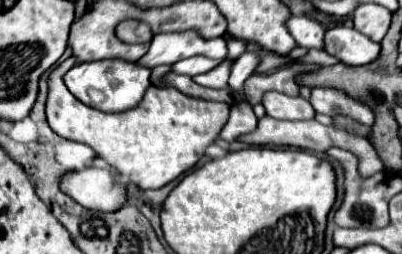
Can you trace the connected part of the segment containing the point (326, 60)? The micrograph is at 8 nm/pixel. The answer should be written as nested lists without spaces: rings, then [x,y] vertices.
[[[310,49],[306,55],[297,58],[296,61],[314,63],[321,66],[331,66],[340,62],[336,57],[329,55],[326,51],[317,49]]]

